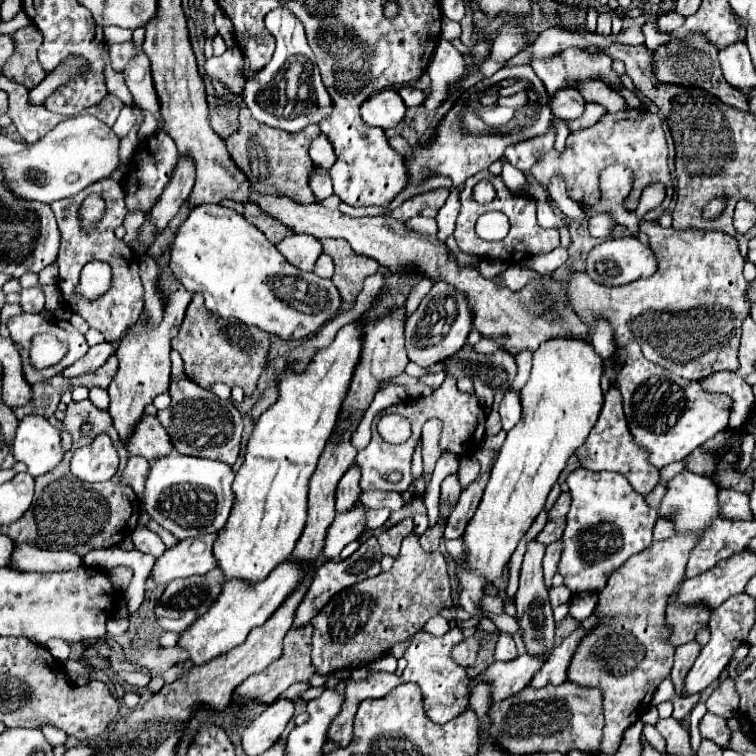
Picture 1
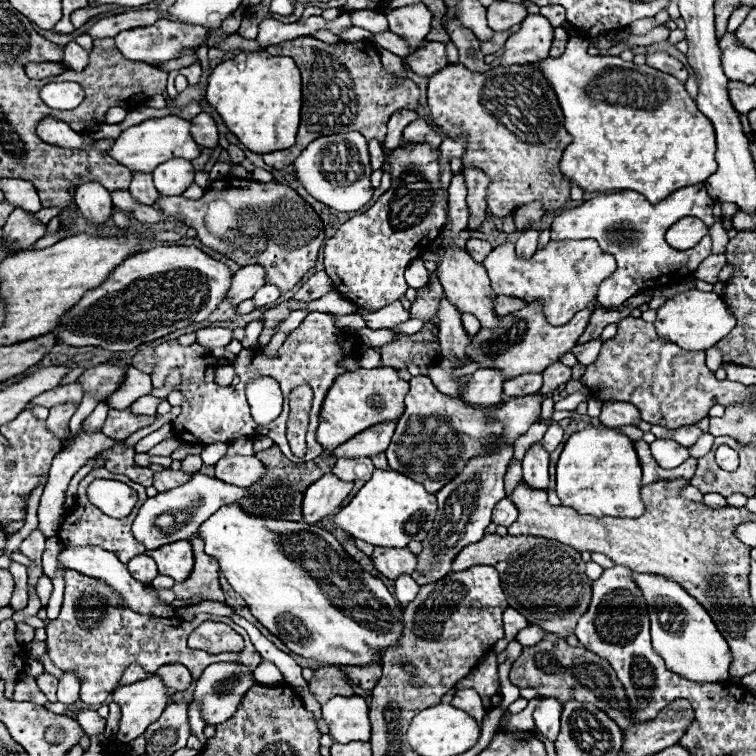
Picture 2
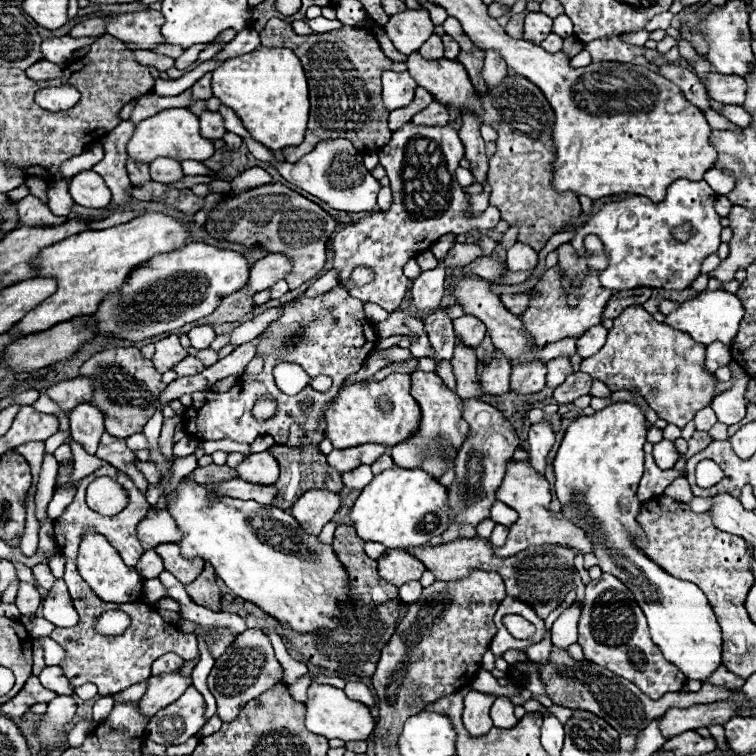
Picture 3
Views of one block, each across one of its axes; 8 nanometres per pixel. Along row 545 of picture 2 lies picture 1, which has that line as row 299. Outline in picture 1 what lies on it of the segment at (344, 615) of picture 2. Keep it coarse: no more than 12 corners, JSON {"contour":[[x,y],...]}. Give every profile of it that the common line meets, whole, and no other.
{"contour":[[194,206],[170,270],[220,318],[284,340],[340,312],[242,214]]}

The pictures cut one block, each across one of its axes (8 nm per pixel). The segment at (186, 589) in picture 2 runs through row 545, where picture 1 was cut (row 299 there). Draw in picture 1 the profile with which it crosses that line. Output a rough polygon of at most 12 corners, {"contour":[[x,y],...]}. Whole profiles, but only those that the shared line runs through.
{"contour":[[188,304],[172,340],[186,374],[252,396],[272,334]]}

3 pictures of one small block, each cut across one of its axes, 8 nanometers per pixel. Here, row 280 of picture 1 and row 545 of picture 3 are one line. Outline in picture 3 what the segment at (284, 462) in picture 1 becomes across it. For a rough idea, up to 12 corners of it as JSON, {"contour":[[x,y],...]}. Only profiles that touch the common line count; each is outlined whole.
{"contour":[[424,470],[374,476],[348,516],[358,536],[414,548],[450,524]]}

